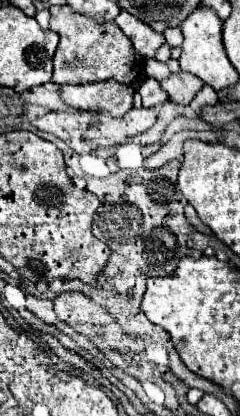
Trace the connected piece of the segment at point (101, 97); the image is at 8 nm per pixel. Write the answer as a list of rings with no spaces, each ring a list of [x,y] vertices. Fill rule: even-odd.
[[[104,80],[80,86],[62,86],[60,96],[68,106],[74,108],[120,116],[132,108],[134,88],[116,80]]]

